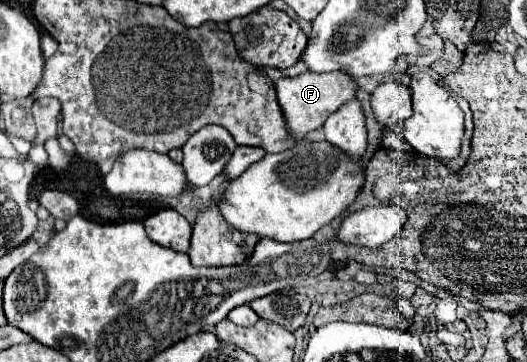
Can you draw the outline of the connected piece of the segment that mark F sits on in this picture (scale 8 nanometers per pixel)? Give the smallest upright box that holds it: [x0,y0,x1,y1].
[276,70,356,138]

